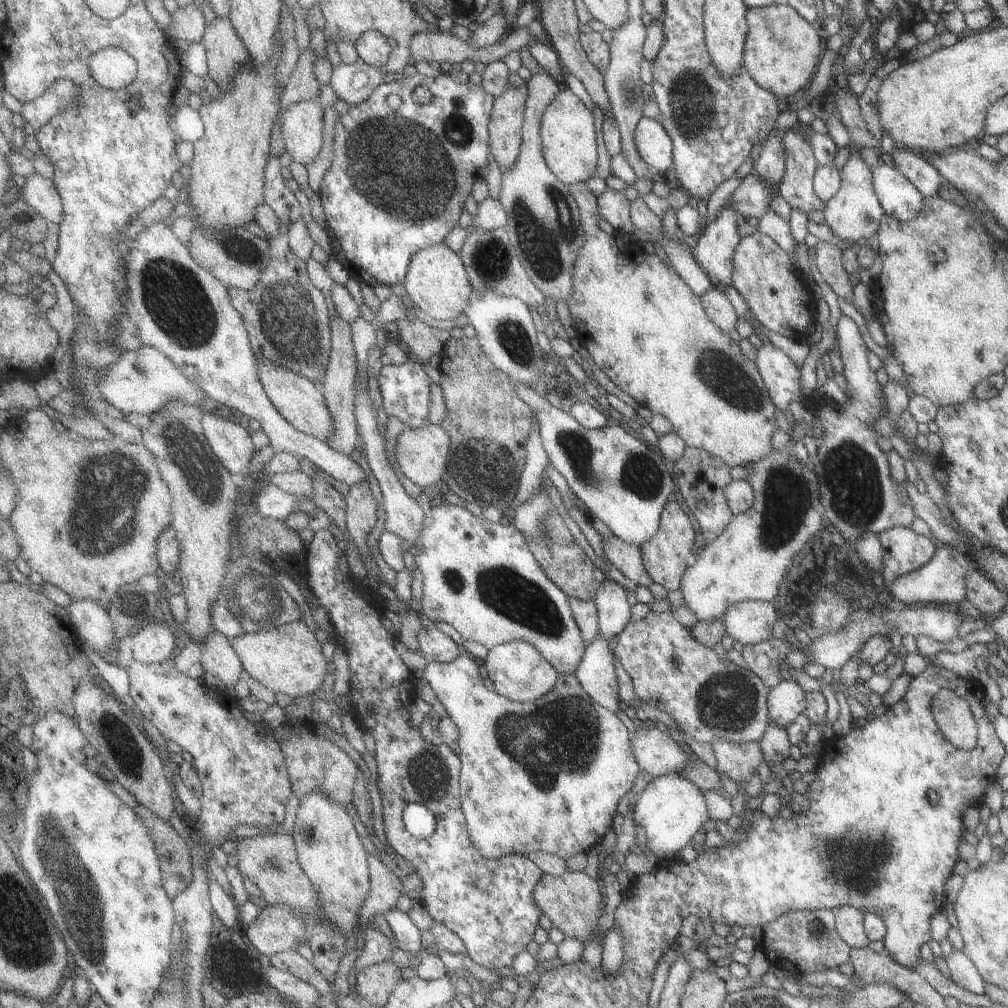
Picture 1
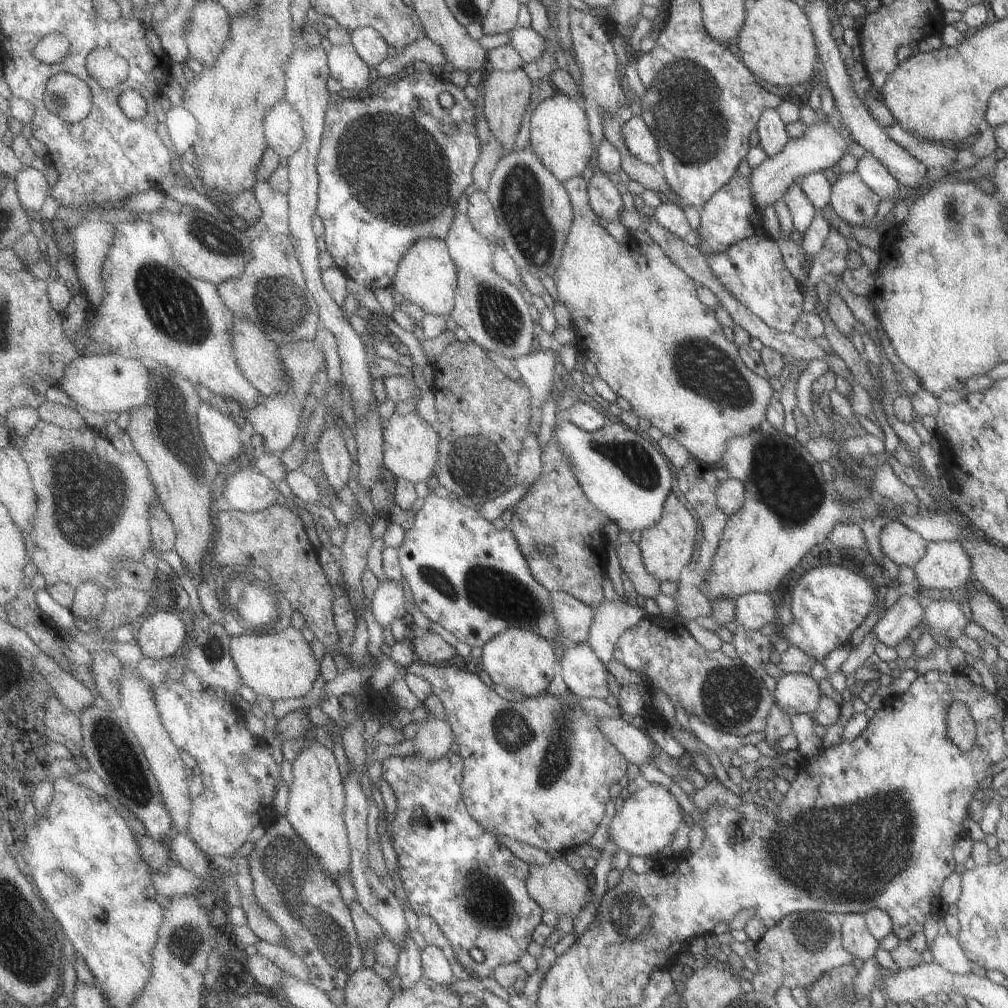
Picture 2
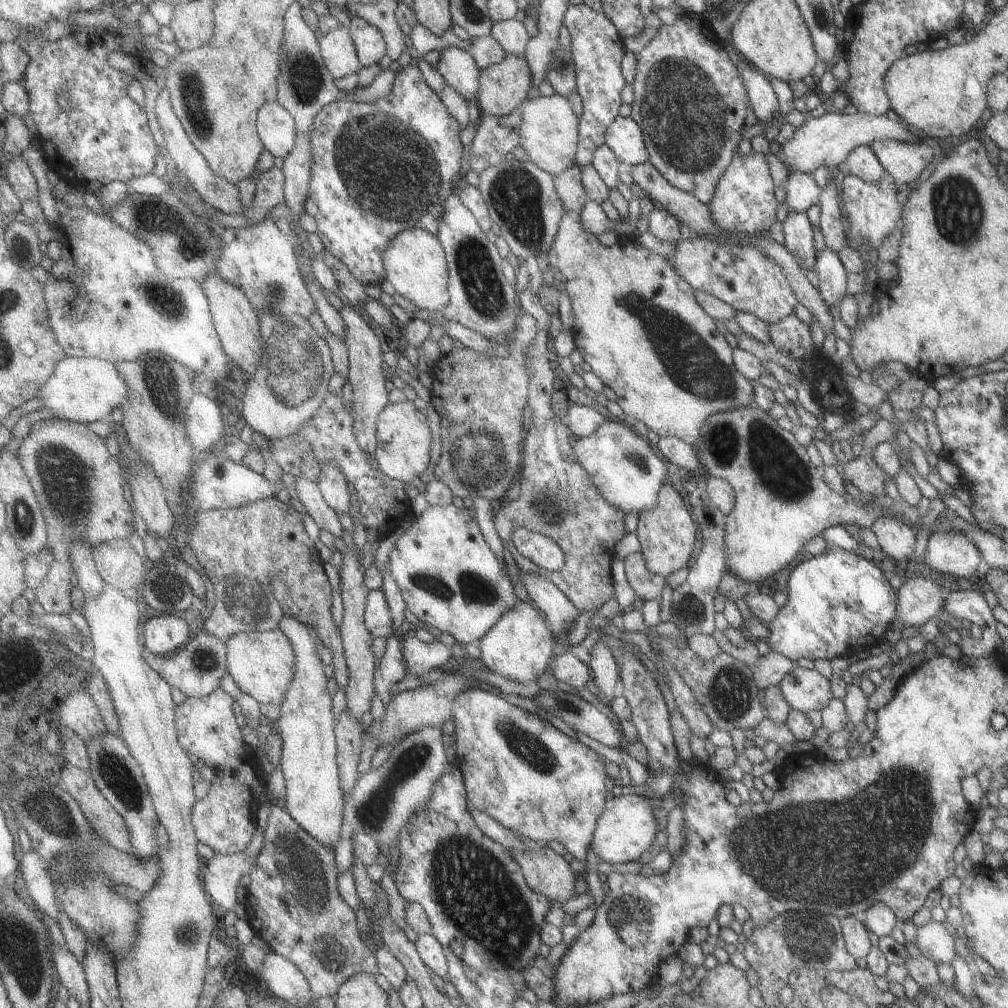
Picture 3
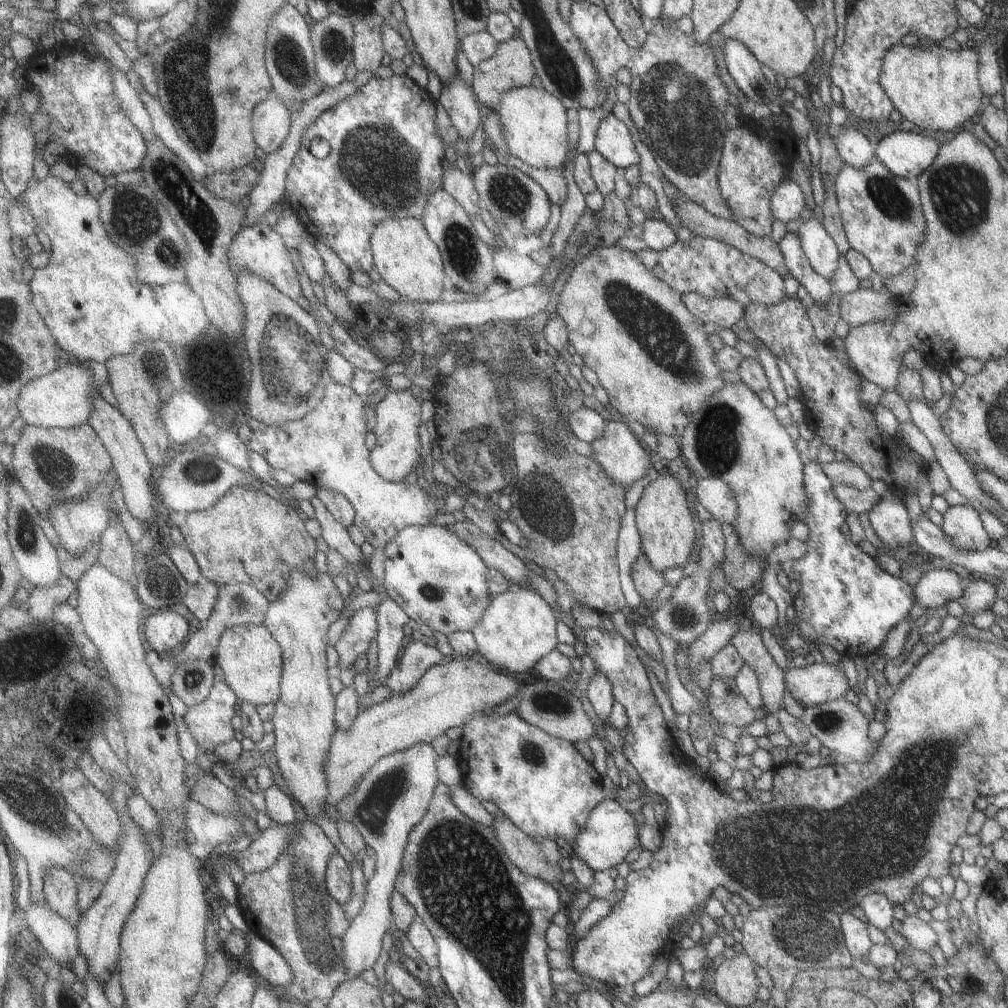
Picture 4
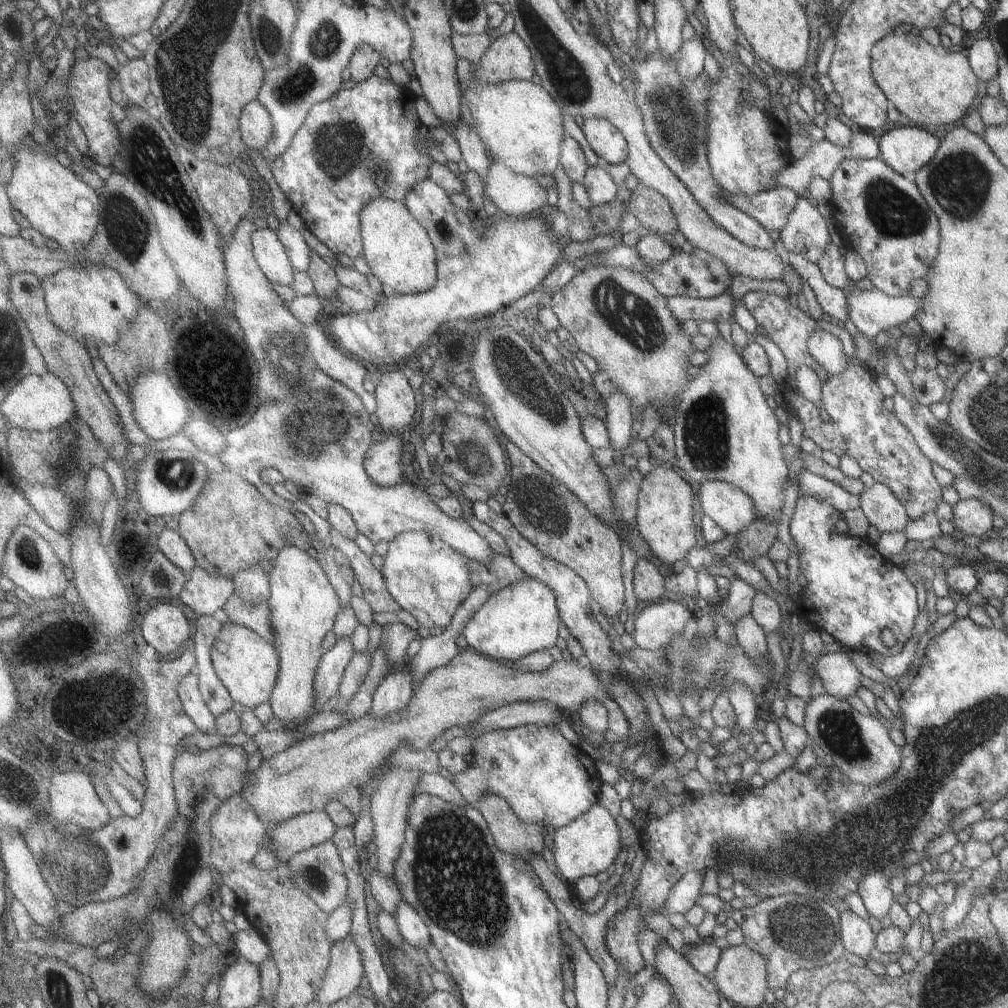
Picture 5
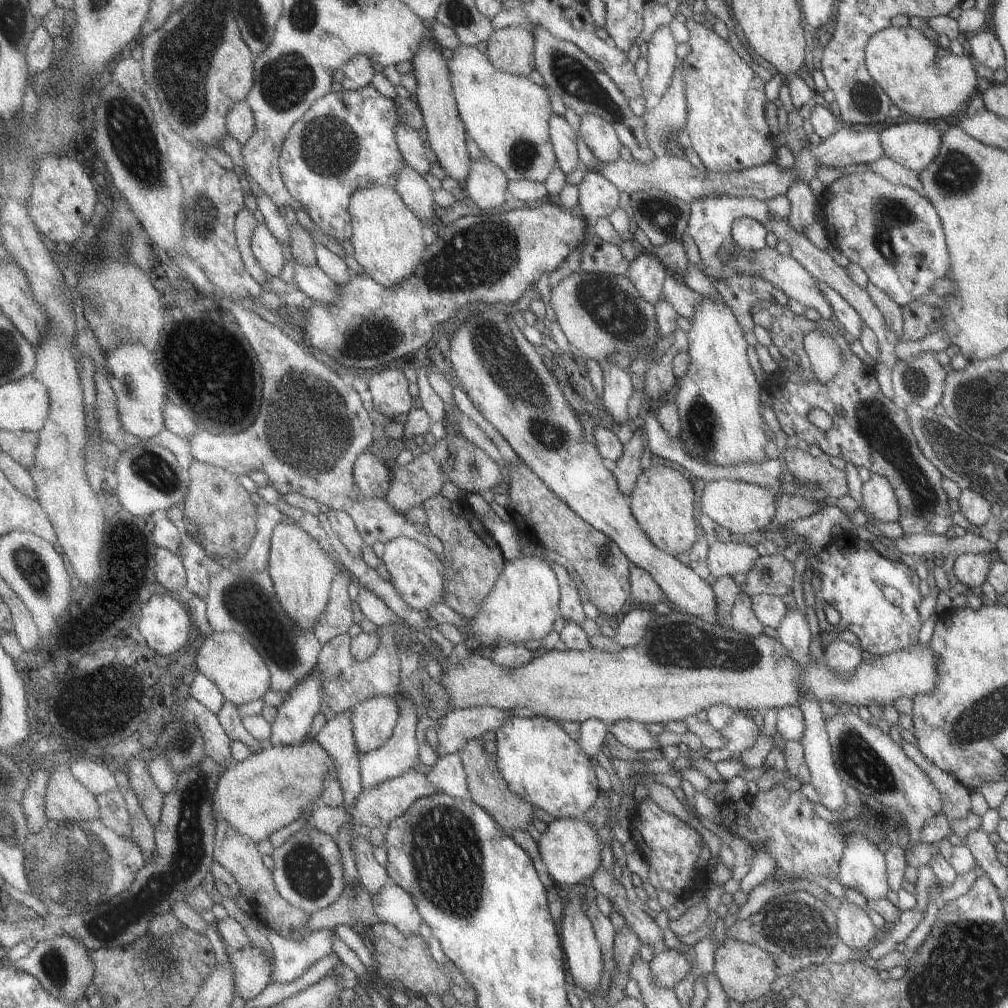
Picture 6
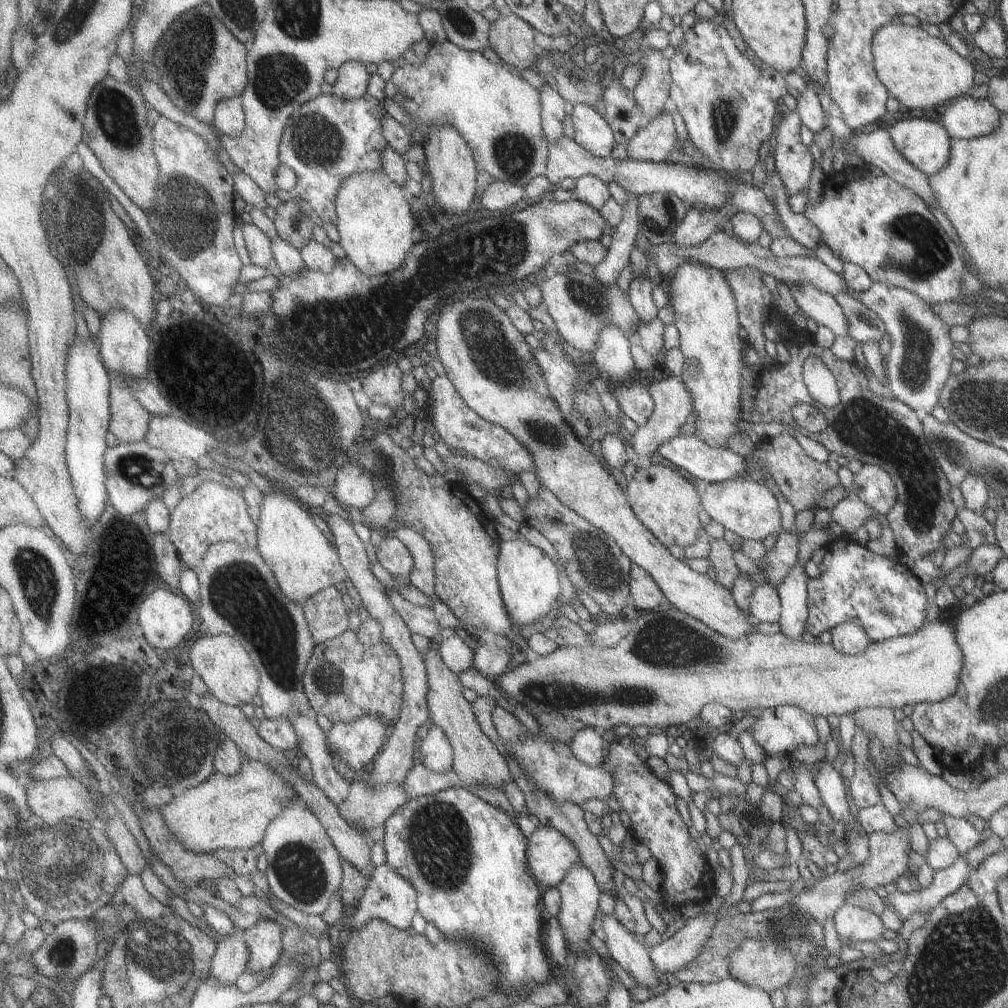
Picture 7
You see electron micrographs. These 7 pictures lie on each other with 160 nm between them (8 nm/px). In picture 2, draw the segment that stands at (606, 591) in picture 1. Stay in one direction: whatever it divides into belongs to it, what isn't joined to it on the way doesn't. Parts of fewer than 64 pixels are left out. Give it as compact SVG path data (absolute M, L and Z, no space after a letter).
M602 599L593 609L592 623L584 643L606 666L612 660L614 642L621 633L644 617L641 607L629 606L625 599Z

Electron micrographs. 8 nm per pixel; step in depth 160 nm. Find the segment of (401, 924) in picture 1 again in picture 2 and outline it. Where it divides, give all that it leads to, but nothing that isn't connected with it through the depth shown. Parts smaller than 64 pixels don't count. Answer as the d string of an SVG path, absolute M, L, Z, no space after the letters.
M410 936L399 945L400 955L395 968L401 983L399 989L410 989L422 976L422 950Z

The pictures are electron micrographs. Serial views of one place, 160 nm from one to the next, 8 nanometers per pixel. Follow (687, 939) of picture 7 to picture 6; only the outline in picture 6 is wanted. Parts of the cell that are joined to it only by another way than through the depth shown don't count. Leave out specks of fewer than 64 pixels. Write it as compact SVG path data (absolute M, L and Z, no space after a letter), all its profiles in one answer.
M665 948L663 952L653 954L648 966L653 982L657 986L667 989L672 989L677 982L688 974L691 968L687 956L675 948L673 950Z

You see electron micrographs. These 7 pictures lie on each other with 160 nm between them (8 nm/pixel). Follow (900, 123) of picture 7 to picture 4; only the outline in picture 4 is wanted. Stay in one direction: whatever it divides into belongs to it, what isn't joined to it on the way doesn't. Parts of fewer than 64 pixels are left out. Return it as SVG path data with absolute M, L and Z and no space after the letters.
M895 131L883 136L874 148L874 158L893 176L916 178L929 167L940 145L921 131Z

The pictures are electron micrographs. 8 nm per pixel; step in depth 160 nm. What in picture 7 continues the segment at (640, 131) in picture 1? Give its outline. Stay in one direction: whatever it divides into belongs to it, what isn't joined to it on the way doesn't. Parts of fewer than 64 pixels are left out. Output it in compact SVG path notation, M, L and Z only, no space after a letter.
M572 104L571 139L595 157L609 157L614 148L612 132L591 106Z

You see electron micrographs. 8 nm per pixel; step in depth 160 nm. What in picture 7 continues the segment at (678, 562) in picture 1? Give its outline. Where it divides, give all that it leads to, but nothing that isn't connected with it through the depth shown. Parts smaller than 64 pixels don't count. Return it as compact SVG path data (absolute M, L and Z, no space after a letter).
M661 464L639 467L627 482L625 500L635 519L667 548L671 545L677 545L681 549L690 546L701 533L698 520L698 514L701 512L700 496L677 470L671 470Z

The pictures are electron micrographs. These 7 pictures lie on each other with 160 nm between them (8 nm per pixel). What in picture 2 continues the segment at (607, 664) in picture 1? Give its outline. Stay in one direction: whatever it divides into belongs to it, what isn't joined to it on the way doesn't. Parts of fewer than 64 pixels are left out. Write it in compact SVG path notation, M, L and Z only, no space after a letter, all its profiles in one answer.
M584 642L566 645L558 663L562 682L573 695L603 701L610 695L607 669Z

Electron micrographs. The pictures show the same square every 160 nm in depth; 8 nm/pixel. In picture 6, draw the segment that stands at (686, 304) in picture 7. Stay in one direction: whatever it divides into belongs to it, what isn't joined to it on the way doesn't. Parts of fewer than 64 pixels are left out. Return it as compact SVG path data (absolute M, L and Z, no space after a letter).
M701 295L701 302L693 306L691 317L687 318L689 329L685 332L687 340L686 354L689 356L689 366L681 377L677 390L671 393L675 400L677 415L679 416L679 440L683 450L711 464L737 464L737 462L763 462L768 459L763 446L769 440L765 436L767 424L761 418L761 402L759 391L762 387L757 384L755 376L746 358L746 342L743 332L737 325L731 310L719 297L714 298Z

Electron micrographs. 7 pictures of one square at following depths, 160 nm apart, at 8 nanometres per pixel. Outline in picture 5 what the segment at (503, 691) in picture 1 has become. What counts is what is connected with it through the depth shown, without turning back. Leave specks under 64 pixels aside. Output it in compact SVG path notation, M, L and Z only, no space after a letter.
M526 575L491 594L491 598L477 610L465 626L465 630L461 632L461 641L466 647L483 655L509 663L527 654L541 651L547 646L553 646L558 637L557 630L560 624L556 596L551 588Z

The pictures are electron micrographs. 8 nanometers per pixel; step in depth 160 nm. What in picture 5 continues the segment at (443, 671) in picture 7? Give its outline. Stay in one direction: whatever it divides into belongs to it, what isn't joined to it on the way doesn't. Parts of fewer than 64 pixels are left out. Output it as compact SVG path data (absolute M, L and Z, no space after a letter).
M487 792L477 800L475 807L487 820L499 850L521 856L527 861L527 858L540 854L544 848L543 834L546 831L542 823L529 824L516 818L512 808L501 796Z

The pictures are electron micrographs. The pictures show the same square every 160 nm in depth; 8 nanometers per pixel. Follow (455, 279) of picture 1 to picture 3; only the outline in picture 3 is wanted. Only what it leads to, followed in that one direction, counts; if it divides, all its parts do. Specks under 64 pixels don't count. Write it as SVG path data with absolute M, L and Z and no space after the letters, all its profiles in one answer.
M409 228L397 234L385 248L383 262L386 280L395 292L424 310L446 309L450 302L449 266L444 247L435 234L421 228Z

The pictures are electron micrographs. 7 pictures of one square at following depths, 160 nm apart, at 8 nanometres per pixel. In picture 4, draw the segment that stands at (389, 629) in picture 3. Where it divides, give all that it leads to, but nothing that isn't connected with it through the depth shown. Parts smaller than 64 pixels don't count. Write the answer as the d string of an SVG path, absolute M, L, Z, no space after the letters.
M378 606L363 608L350 618L349 625L335 644L339 654L339 668L350 669L359 654L364 654L379 632Z

